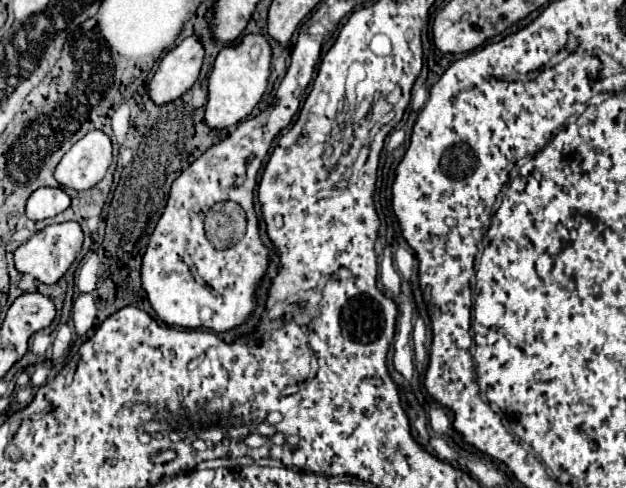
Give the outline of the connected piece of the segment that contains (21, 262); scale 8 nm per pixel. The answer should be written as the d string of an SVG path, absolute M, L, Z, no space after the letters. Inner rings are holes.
M66 221L60 225L48 225L34 237L30 237L26 243L22 243L14 251L14 263L20 273L28 273L46 285L52 285L64 277L64 273L70 269L80 249L82 249L82 229L76 221Z

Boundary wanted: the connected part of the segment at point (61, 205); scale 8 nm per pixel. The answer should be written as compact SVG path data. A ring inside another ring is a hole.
M42 187L42 189L36 189L28 197L26 215L32 221L42 221L48 217L56 217L58 213L62 213L68 207L70 207L70 197L60 187L58 189Z

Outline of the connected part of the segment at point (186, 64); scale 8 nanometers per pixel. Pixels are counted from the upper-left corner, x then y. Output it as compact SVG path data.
M198 35L186 37L160 61L160 67L150 81L150 99L162 105L180 97L196 83L202 63L204 45L200 37Z

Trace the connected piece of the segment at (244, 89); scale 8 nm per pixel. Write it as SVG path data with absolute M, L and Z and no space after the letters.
M248 33L240 41L226 45L220 49L214 69L210 73L208 85L208 103L206 103L206 121L214 129L226 129L250 115L250 111L258 105L260 97L266 91L270 77L270 61L272 49L264 35Z

